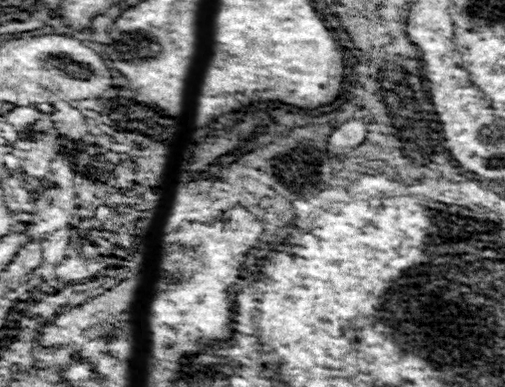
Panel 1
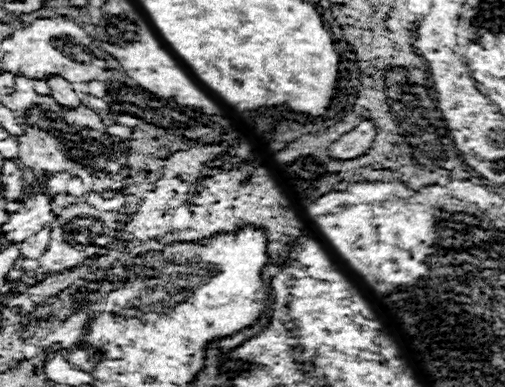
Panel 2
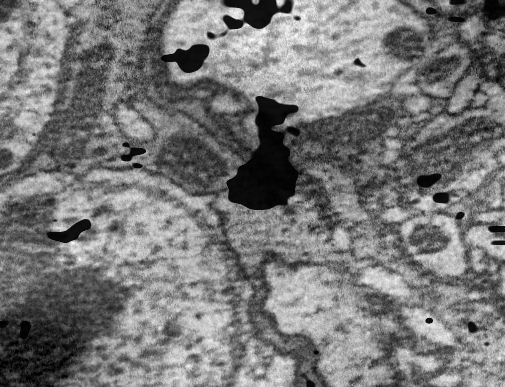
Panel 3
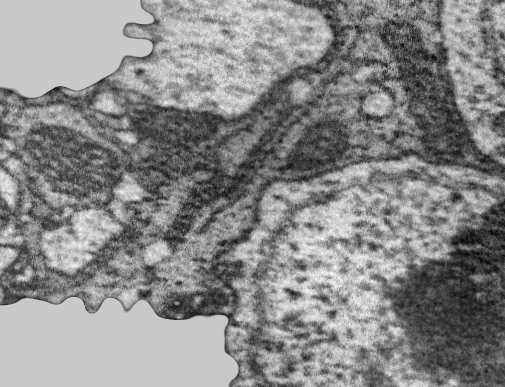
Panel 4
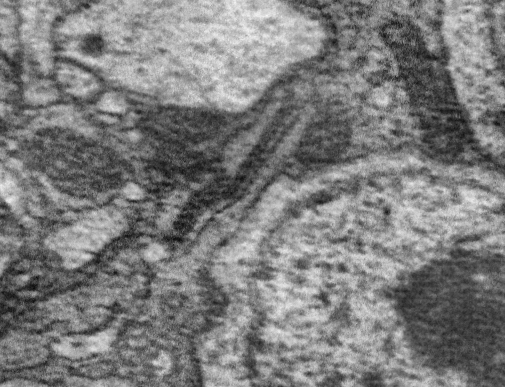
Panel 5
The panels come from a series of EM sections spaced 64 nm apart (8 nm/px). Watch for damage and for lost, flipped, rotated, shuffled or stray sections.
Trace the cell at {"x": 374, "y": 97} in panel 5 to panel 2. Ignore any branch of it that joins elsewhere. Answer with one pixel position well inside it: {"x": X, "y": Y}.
{"x": 355, "y": 143}

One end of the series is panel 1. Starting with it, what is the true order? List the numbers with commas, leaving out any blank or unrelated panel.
1, 2, 3, 4, 5

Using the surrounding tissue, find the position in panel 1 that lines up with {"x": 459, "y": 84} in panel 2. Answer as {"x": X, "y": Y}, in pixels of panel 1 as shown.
{"x": 454, "y": 76}

